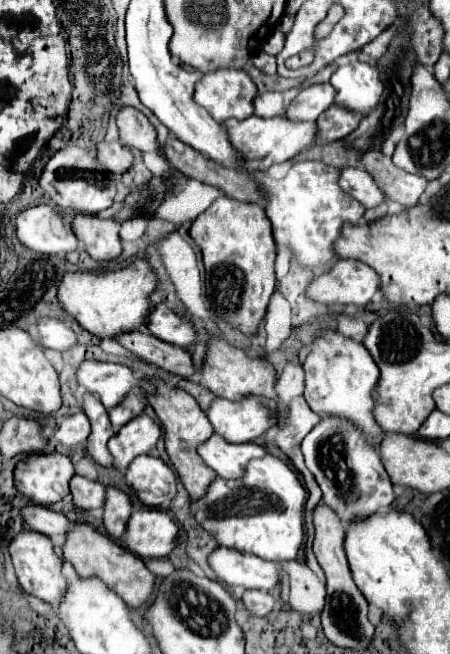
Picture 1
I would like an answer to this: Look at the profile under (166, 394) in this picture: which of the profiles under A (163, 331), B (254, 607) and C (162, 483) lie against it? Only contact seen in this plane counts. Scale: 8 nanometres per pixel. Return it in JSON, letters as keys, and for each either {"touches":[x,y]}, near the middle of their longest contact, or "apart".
{"A":"apart","B":"apart","C":{"touches":[175,472]}}

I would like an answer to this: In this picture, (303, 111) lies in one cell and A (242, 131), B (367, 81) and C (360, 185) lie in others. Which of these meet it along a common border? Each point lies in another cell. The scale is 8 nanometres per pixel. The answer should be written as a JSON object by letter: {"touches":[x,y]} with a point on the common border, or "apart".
{"A":{"touches":[300,120]},"B":{"touches":[334,90]},"C":"apart"}

